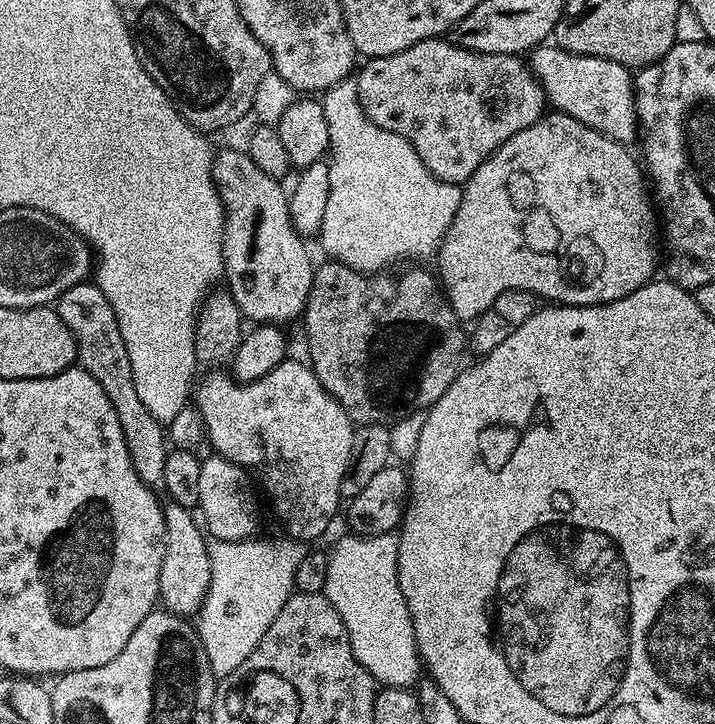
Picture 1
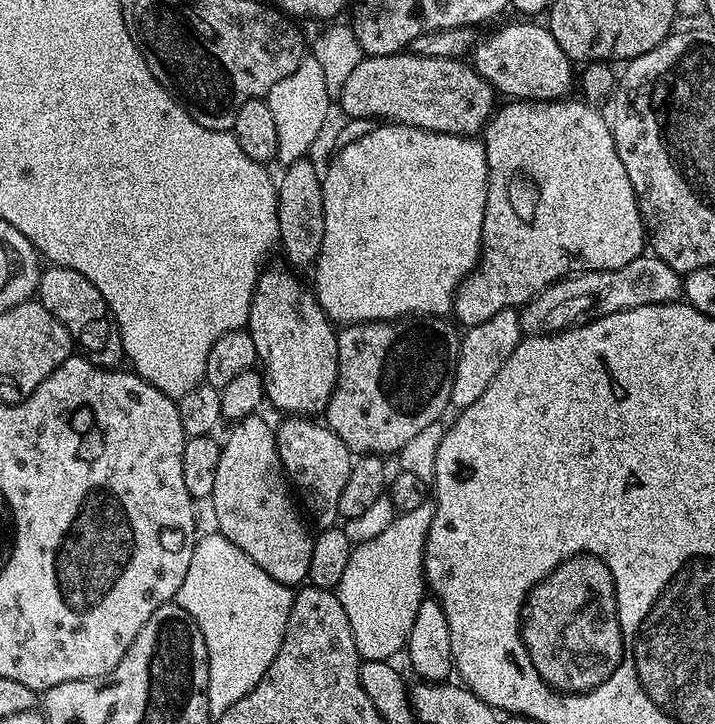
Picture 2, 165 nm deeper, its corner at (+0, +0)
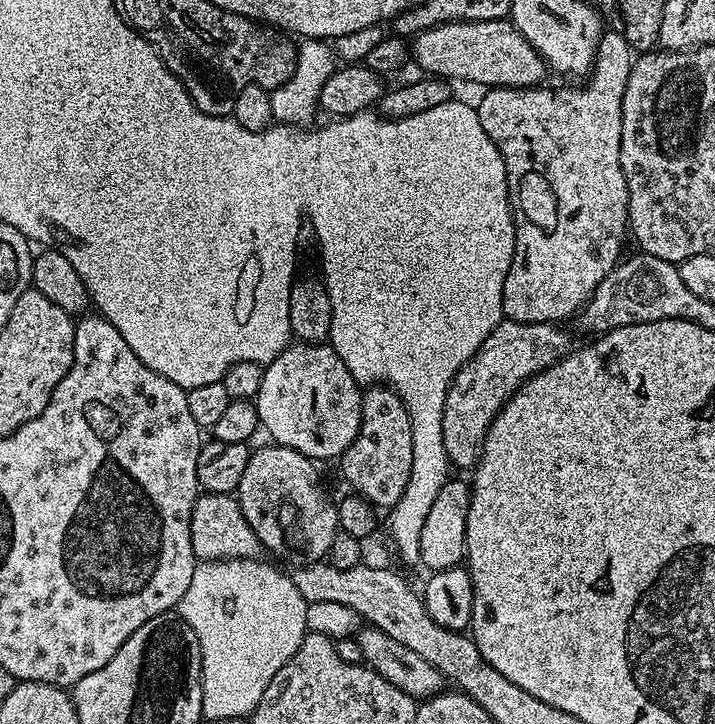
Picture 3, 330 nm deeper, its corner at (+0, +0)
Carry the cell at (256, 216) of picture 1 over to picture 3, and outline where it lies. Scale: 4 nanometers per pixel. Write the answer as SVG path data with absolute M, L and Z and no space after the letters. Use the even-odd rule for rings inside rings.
M289 343L278 358L274 358L264 368L262 386L255 398L260 428L268 431L277 445L300 451L315 462L335 461L358 438L362 418L361 385L350 374L346 362L327 343Z

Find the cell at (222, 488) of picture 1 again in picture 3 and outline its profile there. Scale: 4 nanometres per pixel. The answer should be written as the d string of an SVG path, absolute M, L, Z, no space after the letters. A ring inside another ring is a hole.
M269 445L252 452L239 482L236 497L243 517L249 522L265 551L270 550L278 556L301 556L299 559L304 562L321 561L339 529L335 503L326 496L315 461L289 447Z

